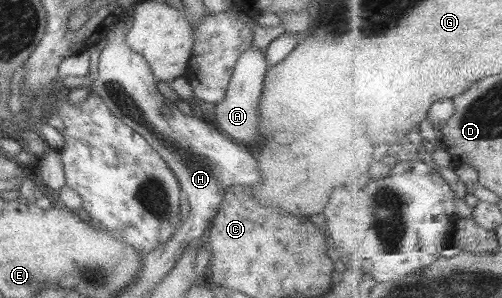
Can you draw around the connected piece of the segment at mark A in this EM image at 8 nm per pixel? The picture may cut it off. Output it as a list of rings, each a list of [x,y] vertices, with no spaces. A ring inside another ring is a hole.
[[[252,46],[247,48],[233,66],[225,97],[212,106],[214,108],[214,118],[211,121],[218,130],[235,143],[243,144],[246,147],[258,140],[258,126],[260,126],[259,96],[262,92],[263,78],[267,67],[263,51]]]

